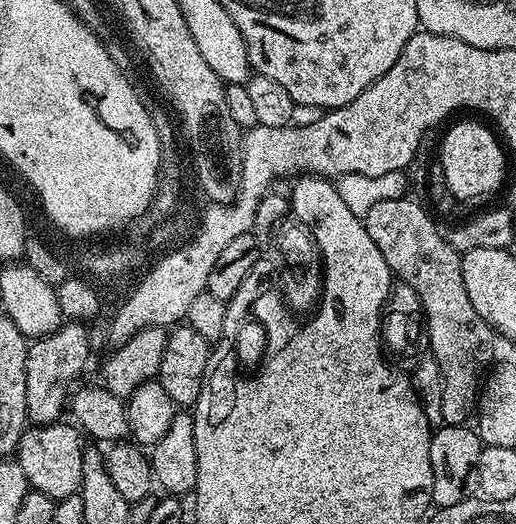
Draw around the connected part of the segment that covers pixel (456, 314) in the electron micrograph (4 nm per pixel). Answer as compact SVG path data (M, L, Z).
M412 196L403 198L377 198L369 205L362 221L366 232L370 232L370 240L378 244L378 252L382 252L386 264L399 281L410 284L414 292L418 292L418 300L424 309L426 323L426 342L432 345L431 357L438 360L442 372L442 420L446 426L463 426L477 413L477 399L480 397L481 383L486 371L493 365L492 353L496 350L497 335L492 327L478 316L474 304L470 304L470 295L466 292L466 284L462 280L461 251L449 244L447 237L436 227L437 219L427 214Z

